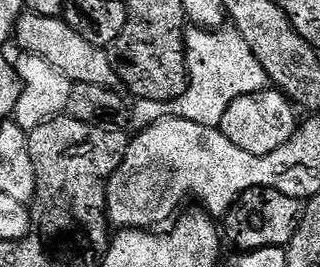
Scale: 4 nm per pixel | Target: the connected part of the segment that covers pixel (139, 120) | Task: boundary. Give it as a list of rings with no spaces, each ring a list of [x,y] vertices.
[[[233,27],[192,28],[184,34],[184,57],[188,72],[187,91],[173,102],[136,100],[129,111],[129,123],[143,130],[163,119],[185,119],[206,127],[218,127],[225,109],[239,96],[266,90],[270,79],[248,43]]]

